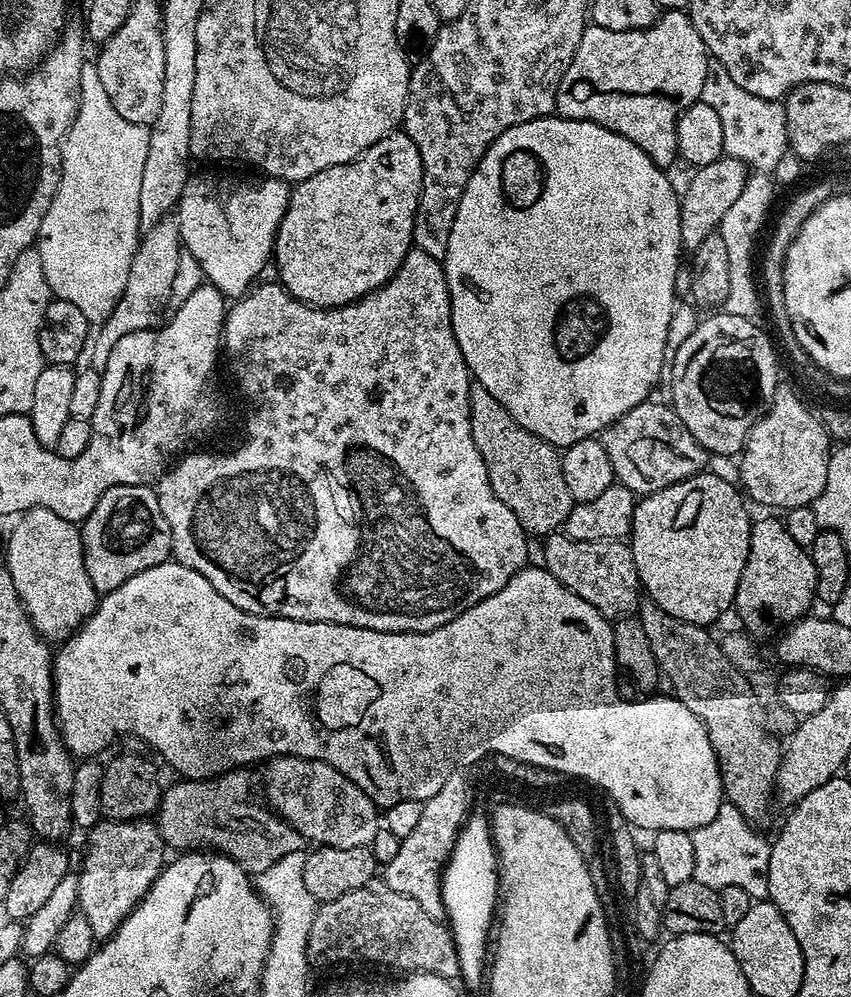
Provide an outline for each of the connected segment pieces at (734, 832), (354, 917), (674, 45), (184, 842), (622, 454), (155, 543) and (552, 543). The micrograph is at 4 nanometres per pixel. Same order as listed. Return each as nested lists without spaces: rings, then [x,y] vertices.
[[[727,800],[721,804],[714,822],[698,827],[691,833],[694,845],[694,870],[692,879],[722,889],[726,886],[742,886],[753,901],[764,900],[769,892],[769,860],[772,853],[769,839],[760,838],[749,826],[747,817]]]
[[[380,878],[366,886],[358,886],[358,890],[350,890],[350,894],[342,894],[342,898],[323,901],[316,909],[308,946],[328,964],[361,960],[364,964],[397,968],[400,974],[434,972],[451,981],[460,975],[455,940],[448,924],[430,918],[414,898],[390,890]]]
[[[668,10],[661,15],[660,19],[650,28],[642,30],[606,30],[602,26],[589,23],[585,27],[582,38],[578,42],[578,50],[574,54],[574,58],[570,62],[570,66],[562,74],[560,85],[556,91],[556,110],[555,115],[563,116],[566,120],[585,120],[586,122],[594,122],[602,125],[603,128],[609,128],[611,132],[616,132],[620,136],[625,136],[630,142],[634,142],[634,146],[638,146],[646,153],[649,158],[654,161],[659,168],[667,169],[668,164],[677,163],[678,153],[678,134],[676,127],[678,126],[678,118],[681,112],[685,112],[691,104],[697,103],[702,94],[702,86],[706,82],[706,74],[710,57],[708,55],[708,47],[702,42],[702,38],[698,34],[698,30],[692,24],[692,17],[684,10]]]
[[[221,774],[207,780],[180,778],[177,784],[163,789],[154,823],[160,829],[165,845],[169,849],[180,848],[176,850],[211,846],[231,856],[249,874],[267,870],[285,854],[305,851],[304,836],[277,816],[271,807],[252,800],[247,782],[232,775]]]
[[[649,398],[634,406],[634,410],[622,414],[622,418],[598,436],[602,446],[606,446],[613,477],[640,496],[649,496],[666,486],[697,476],[709,467],[710,461],[710,453],[698,443],[694,434],[690,434],[690,430],[686,430],[686,426],[682,426],[675,410],[667,403],[655,404],[654,401]]]
[[[119,484],[106,490],[98,498],[98,506],[82,521],[80,537],[84,543],[86,574],[90,574],[90,582],[100,594],[113,592],[122,582],[142,574],[142,570],[169,563],[172,556],[172,535],[166,514],[162,514],[156,493],[147,484]]]
[[[557,530],[543,537],[542,544],[544,544],[543,567],[547,568],[550,574],[554,574],[554,578],[558,578],[558,582],[562,582],[562,586],[566,586],[571,592],[578,594],[578,598],[590,602],[590,606],[594,606],[594,610],[601,617],[604,615],[619,618],[637,611],[638,577],[632,549],[624,540],[575,540],[564,531]]]

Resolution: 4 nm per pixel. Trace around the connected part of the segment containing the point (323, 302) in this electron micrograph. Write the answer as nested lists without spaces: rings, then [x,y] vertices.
[[[397,130],[388,132],[378,142],[374,142],[374,146],[370,146],[357,160],[351,160],[345,164],[338,166],[330,166],[326,170],[322,170],[318,174],[314,174],[310,178],[299,181],[291,189],[288,197],[288,209],[280,223],[280,229],[276,235],[276,247],[274,249],[274,268],[276,264],[276,272],[279,283],[284,285],[292,296],[298,297],[302,301],[314,303],[317,307],[336,307],[344,303],[356,300],[367,292],[372,292],[375,288],[380,288],[387,284],[388,279],[395,274],[398,266],[403,262],[408,249],[413,247],[412,231],[414,230],[414,222],[416,221],[416,207],[420,205],[420,187],[422,186],[422,158],[418,154],[418,146],[414,146],[414,142],[408,136],[407,132]]]

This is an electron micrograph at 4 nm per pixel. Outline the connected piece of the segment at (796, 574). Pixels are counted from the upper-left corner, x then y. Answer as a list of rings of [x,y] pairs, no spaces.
[[[764,514],[759,518],[753,519],[752,533],[750,534],[750,550],[746,558],[746,566],[742,570],[742,578],[738,582],[736,591],[736,602],[734,612],[740,615],[740,620],[745,624],[743,627],[749,633],[757,634],[763,628],[772,628],[775,624],[784,624],[791,626],[797,620],[807,617],[810,609],[808,607],[814,604],[816,600],[816,567],[812,561],[809,549],[798,546],[790,534],[786,534],[786,526],[783,519],[774,517],[772,514]]]

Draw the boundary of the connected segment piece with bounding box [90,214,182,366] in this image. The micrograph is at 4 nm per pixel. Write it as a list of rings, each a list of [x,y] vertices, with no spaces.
[[[175,215],[161,217],[158,223],[147,228],[141,235],[140,244],[136,247],[136,254],[130,264],[124,293],[117,300],[113,312],[99,325],[100,333],[91,337],[90,356],[92,352],[92,362],[95,365],[103,365],[108,360],[110,350],[114,350],[114,345],[126,338],[126,334],[151,328],[161,319],[160,311],[170,304],[171,286],[174,284],[174,274],[178,271],[181,253],[180,224]]]

